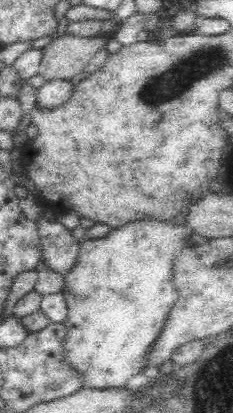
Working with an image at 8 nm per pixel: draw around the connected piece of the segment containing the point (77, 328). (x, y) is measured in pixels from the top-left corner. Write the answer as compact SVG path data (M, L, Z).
M164 221L162 223L128 223L127 226L120 227L120 229L112 229L108 235L104 237L84 240L79 242L79 250L77 255L77 260L72 267L72 271L66 274L64 277L65 284L63 287L63 296L65 297L65 302L68 307L68 313L66 319L62 321L64 325L65 334L62 340L62 362L71 370L80 375L82 379L82 388L90 390L112 390L120 389L126 390L128 387L128 381L132 379L135 375L142 374L144 369L149 367L152 356L152 347L155 347L156 339L160 337L160 331L164 329L168 314L172 307L174 307L177 293L174 289L172 280L171 280L171 263L176 250L179 250L180 247L185 246L189 243L192 235L191 231L185 229L183 225L176 225L170 221Z

